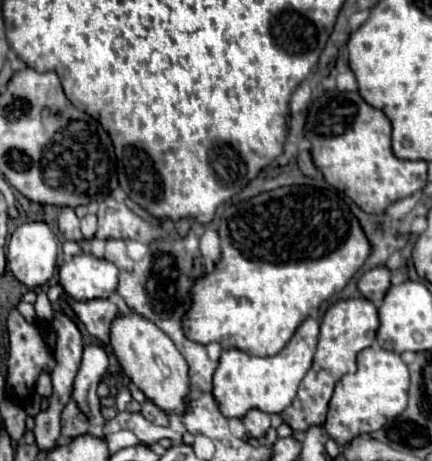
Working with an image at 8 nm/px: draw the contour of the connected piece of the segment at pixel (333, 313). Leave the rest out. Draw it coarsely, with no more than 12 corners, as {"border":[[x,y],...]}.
{"border":[[341,299],[321,319],[313,365],[281,413],[295,433],[325,423],[335,383],[373,345],[377,309]]}

